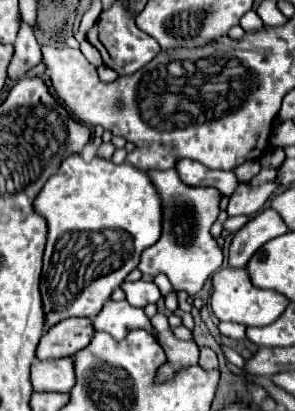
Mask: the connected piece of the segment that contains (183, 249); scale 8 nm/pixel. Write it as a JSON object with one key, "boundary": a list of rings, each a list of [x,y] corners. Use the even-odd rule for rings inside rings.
{"boundary":[[[175,169],[149,173],[149,177],[153,185],[159,187],[163,199],[163,235],[159,241],[161,245],[155,243],[141,253],[139,271],[145,275],[165,273],[175,291],[187,291],[193,297],[201,291],[207,277],[211,277],[223,263],[223,253],[217,247],[217,241],[209,233],[211,225],[217,221],[219,215],[219,201],[221,201],[219,191],[211,187],[187,187],[183,185]],[[179,217],[185,217],[189,221],[189,237],[187,237],[187,221],[179,221]],[[175,233],[179,233],[183,241],[179,241]]]}

